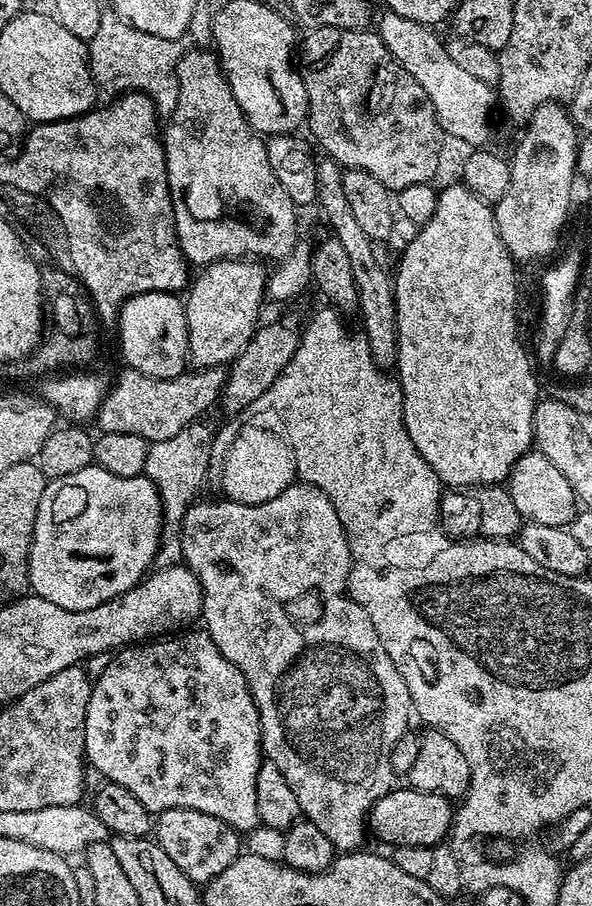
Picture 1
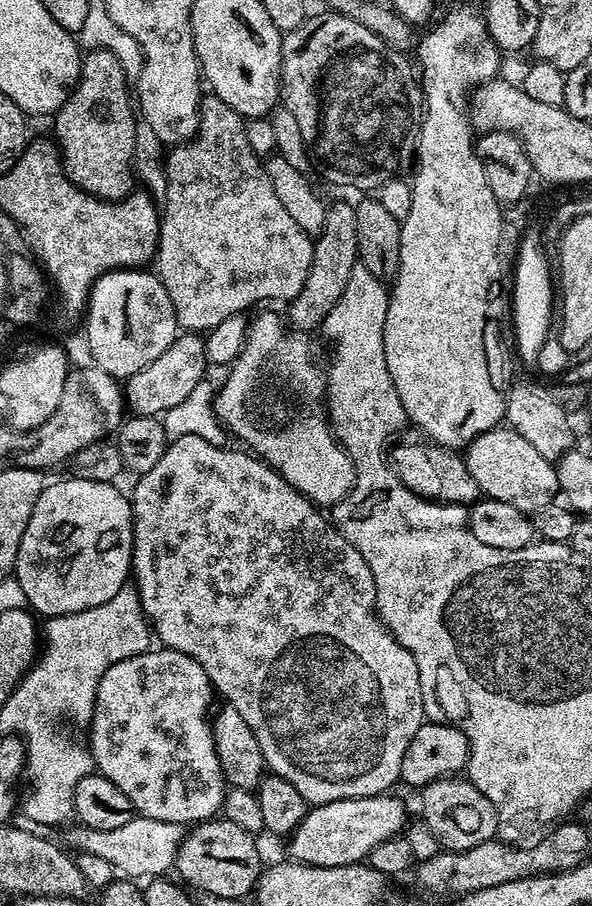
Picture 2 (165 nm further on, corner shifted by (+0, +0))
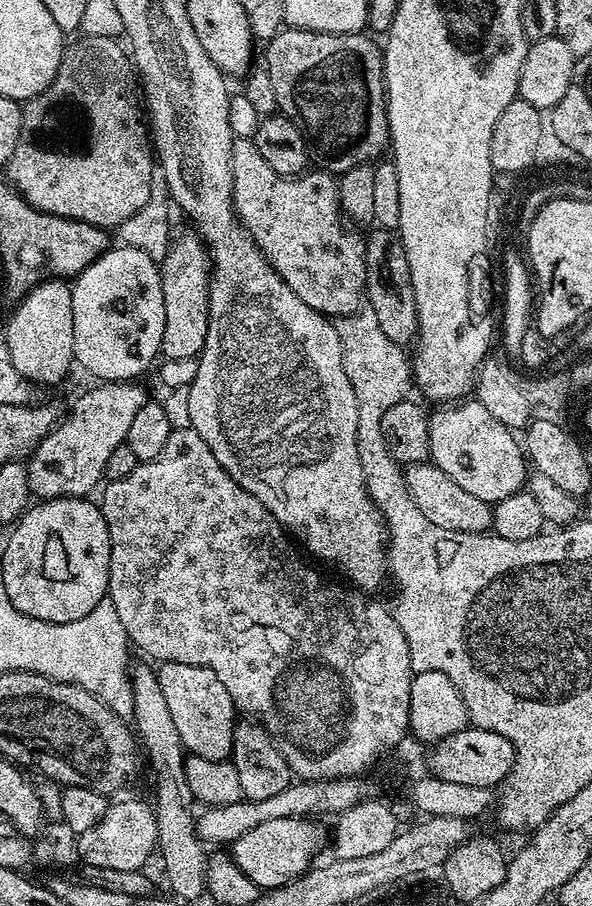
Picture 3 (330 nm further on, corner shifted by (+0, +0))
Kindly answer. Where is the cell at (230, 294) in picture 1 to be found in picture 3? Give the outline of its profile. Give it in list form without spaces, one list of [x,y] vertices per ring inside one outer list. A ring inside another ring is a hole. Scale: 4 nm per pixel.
[[[100,382],[95,385],[97,388],[92,388],[77,398],[72,413],[69,416],[67,413],[56,427],[48,432],[46,438],[32,451],[32,455],[27,461],[30,490],[33,497],[40,500],[57,500],[59,496],[84,498],[92,494],[88,492],[94,491],[96,487],[97,491],[101,487],[110,454],[114,454],[114,450],[119,444],[127,441],[130,426],[134,422],[138,410],[142,410],[142,406],[149,403],[150,396],[147,396],[138,385],[139,383],[136,382]]]

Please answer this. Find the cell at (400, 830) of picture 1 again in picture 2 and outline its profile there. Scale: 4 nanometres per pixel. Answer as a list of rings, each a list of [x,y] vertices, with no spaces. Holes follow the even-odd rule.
[[[393,794],[346,798],[309,807],[306,818],[292,831],[288,852],[297,864],[310,866],[350,866],[367,861],[368,855],[382,842],[401,835],[410,817],[404,804]]]

